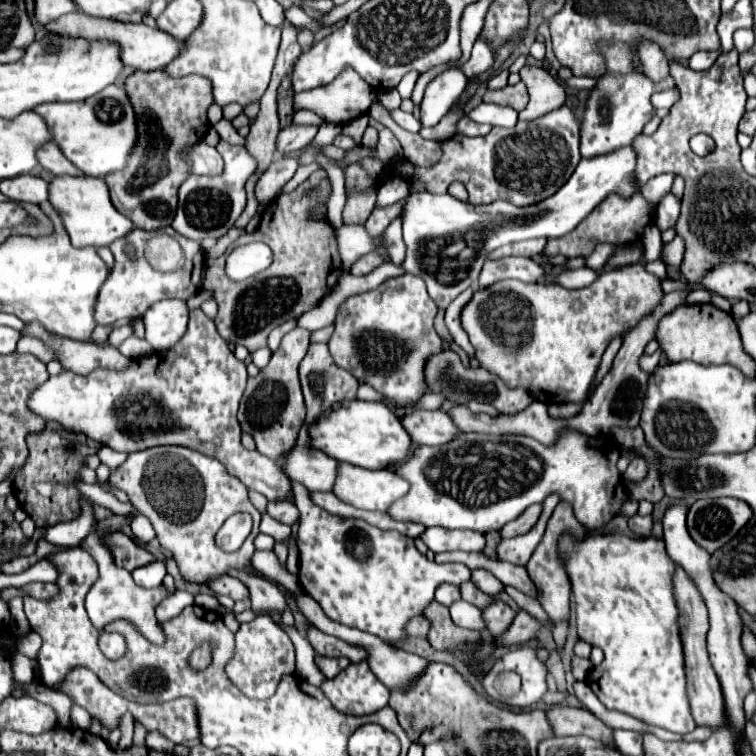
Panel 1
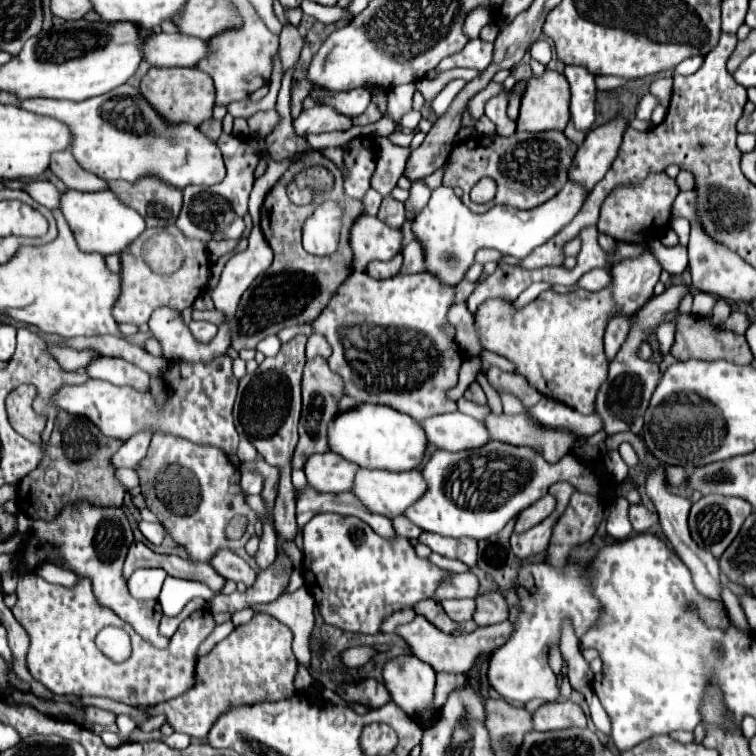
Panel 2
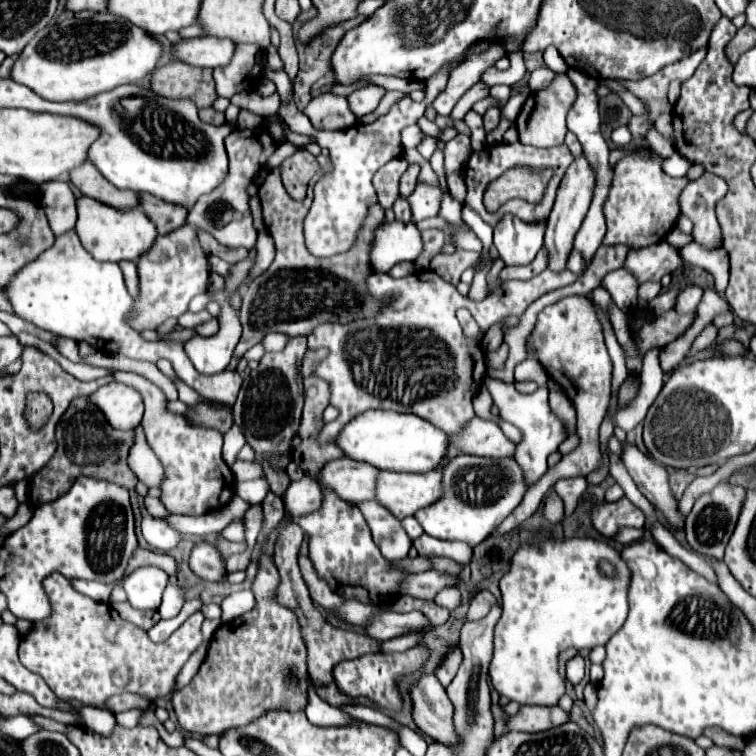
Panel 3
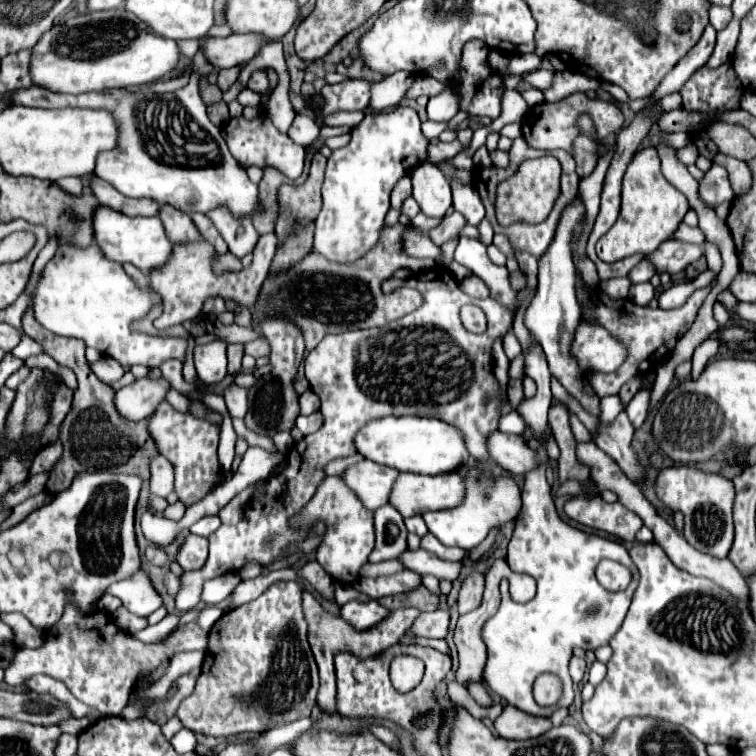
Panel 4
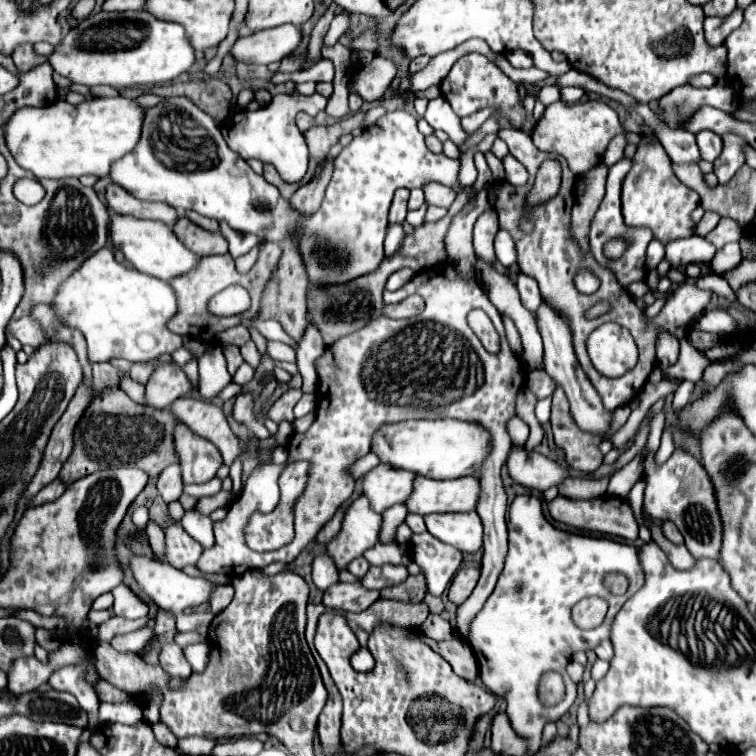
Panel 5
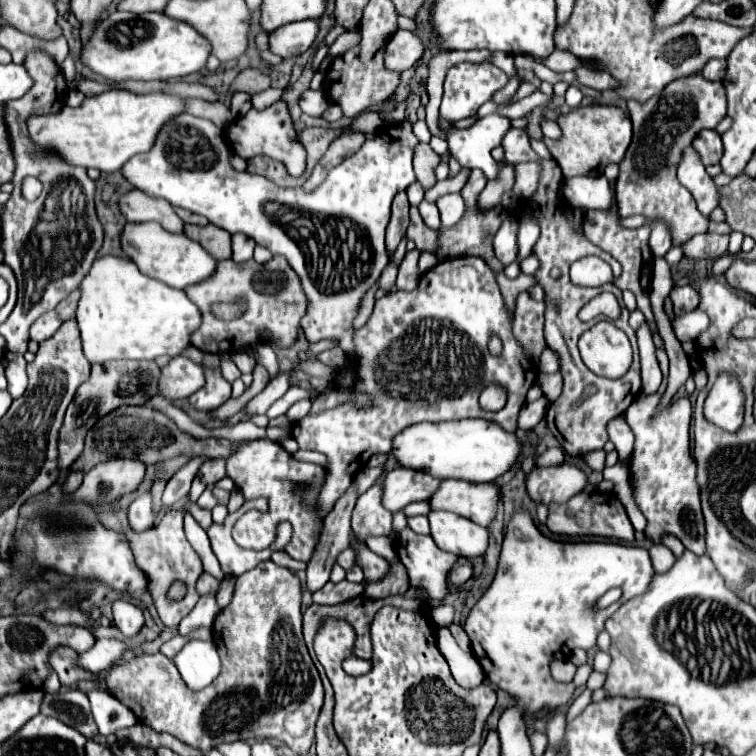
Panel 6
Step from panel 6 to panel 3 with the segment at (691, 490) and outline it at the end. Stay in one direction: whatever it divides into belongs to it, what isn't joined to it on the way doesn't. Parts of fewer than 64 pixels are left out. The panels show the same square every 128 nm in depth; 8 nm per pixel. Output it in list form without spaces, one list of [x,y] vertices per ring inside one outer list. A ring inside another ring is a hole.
[[[728,482],[718,484],[710,494],[702,494],[696,502],[694,508],[690,512],[690,526],[686,526],[686,540],[692,546],[692,550],[696,550],[702,556],[714,556],[714,558],[722,558],[724,556],[724,548],[734,532],[738,514],[740,514],[740,504],[744,500],[744,488],[742,486],[732,486]]]

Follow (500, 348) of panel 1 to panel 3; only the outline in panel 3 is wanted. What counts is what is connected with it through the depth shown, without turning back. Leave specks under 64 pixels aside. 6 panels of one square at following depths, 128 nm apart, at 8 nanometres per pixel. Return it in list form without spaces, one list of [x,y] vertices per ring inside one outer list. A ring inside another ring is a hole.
[[[666,240],[642,248],[640,252],[628,252],[626,260],[628,264],[624,264],[624,268],[632,270],[640,284],[646,280],[660,280],[664,274],[674,274],[684,264],[680,250]],[[568,296],[558,300],[556,304],[546,306],[538,314],[538,322],[534,332],[528,338],[532,346],[538,348],[538,362],[546,368],[546,372],[564,388],[566,396],[574,404],[578,412],[578,438],[580,444],[574,448],[570,454],[562,456],[562,460],[550,468],[542,478],[536,488],[528,488],[524,500],[520,506],[490,534],[502,536],[518,528],[524,520],[528,520],[540,506],[544,494],[548,488],[568,476],[588,476],[592,470],[598,470],[602,466],[602,452],[600,452],[600,440],[598,440],[598,428],[606,416],[608,402],[610,402],[610,380],[612,380],[612,360],[604,344],[602,336],[602,326],[592,310],[592,302],[586,296]]]

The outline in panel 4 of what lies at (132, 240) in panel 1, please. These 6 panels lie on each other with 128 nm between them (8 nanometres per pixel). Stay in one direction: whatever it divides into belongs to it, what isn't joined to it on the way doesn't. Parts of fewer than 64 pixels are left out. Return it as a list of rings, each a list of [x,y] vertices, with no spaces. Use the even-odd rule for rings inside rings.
[[[264,234],[260,236],[256,248],[254,248],[254,260],[246,270],[240,272],[224,272],[224,274],[214,274],[212,270],[212,260],[216,256],[216,250],[208,242],[192,242],[192,244],[176,244],[176,252],[172,254],[172,264],[168,268],[160,268],[156,272],[150,272],[150,284],[160,292],[164,300],[164,312],[160,318],[154,320],[154,328],[164,330],[174,324],[182,324],[186,320],[196,320],[202,314],[204,300],[212,296],[220,296],[222,300],[232,300],[236,304],[242,304],[246,308],[254,308],[260,288],[268,276],[270,262],[274,258],[278,246],[276,234]]]

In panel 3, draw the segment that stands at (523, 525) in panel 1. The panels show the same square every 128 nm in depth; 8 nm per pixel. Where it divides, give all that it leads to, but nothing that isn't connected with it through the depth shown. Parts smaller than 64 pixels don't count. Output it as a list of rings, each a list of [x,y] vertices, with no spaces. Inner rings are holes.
[[[552,490],[546,496],[546,506],[544,506],[544,516],[546,520],[550,520],[552,524],[560,524],[564,518],[564,502],[562,498]]]

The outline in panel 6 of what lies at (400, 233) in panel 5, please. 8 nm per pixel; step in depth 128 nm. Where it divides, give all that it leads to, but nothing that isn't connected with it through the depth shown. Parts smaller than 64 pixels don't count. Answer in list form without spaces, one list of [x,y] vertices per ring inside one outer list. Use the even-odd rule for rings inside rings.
[[[388,264],[386,266],[386,270],[382,272],[382,276],[380,276],[380,280],[378,280],[378,288],[380,290],[384,290],[386,294],[390,294],[392,290],[394,290],[394,282],[396,282],[396,266],[394,264]]]

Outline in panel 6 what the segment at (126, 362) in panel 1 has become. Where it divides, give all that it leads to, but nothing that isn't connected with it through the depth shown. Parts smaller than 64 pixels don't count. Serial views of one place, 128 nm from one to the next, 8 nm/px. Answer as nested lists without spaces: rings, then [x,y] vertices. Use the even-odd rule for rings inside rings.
[[[222,458],[206,460],[200,468],[200,476],[206,484],[214,484],[214,482],[226,478],[226,460],[222,460]]]

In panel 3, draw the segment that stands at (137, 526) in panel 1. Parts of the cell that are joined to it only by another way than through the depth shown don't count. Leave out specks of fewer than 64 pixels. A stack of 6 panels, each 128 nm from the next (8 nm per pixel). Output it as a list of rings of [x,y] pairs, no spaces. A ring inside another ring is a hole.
[[[146,514],[142,518],[142,536],[146,538],[146,542],[156,548],[156,550],[172,550],[178,546],[180,542],[180,532],[176,532],[166,520],[162,518],[154,518],[150,514]]]

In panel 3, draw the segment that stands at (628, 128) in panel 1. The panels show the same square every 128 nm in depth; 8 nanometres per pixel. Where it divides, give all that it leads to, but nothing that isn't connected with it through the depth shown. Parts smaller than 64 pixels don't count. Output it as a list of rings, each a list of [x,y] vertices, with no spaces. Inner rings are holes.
[[[584,156],[572,162],[568,172],[564,174],[564,180],[560,182],[558,196],[556,196],[554,208],[550,212],[546,234],[544,234],[544,250],[548,252],[548,270],[552,270],[556,274],[566,270],[568,256],[574,248],[574,236],[580,230],[582,220],[584,220],[590,200],[592,200],[592,184],[594,184],[594,172],[592,172],[592,168],[588,168],[588,160],[584,160]]]

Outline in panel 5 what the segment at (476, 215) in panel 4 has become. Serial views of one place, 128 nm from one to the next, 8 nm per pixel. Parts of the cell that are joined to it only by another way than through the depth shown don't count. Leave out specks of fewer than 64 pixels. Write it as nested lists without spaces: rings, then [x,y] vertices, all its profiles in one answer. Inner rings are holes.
[[[176,96],[176,98],[166,98],[162,104],[154,108],[148,108],[148,116],[144,120],[144,134],[140,138],[140,144],[136,146],[136,152],[116,160],[116,164],[112,164],[110,178],[140,200],[160,200],[174,206],[180,214],[184,210],[194,210],[218,222],[224,220],[238,232],[256,234],[260,242],[280,244],[286,238],[292,238],[306,266],[306,278],[310,288],[326,288],[326,286],[348,284],[360,276],[374,272],[380,266],[384,258],[388,208],[398,188],[410,190],[410,188],[422,188],[428,182],[440,182],[460,192],[464,188],[458,186],[456,178],[458,168],[460,160],[428,152],[428,148],[424,146],[424,136],[418,132],[416,118],[412,114],[408,114],[406,110],[394,110],[382,116],[370,128],[366,128],[362,136],[356,136],[346,148],[342,148],[342,152],[334,160],[334,176],[326,188],[326,196],[322,200],[320,210],[310,216],[302,216],[290,206],[288,200],[282,198],[276,186],[268,184],[264,176],[254,174],[252,168],[248,168],[248,164],[226,146],[220,128],[212,116],[202,112],[188,98]],[[316,236],[328,236],[328,240],[336,244],[336,252],[340,252],[340,258],[344,260],[336,260],[336,264],[320,264],[320,260],[316,260],[316,252],[312,252],[312,248],[316,248]]]

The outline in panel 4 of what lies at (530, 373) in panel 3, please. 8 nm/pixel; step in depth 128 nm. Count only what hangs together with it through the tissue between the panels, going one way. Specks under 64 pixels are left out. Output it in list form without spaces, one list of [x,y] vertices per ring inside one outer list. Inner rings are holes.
[[[522,378],[508,382],[508,400],[510,400],[510,404],[512,404],[512,410],[516,410],[516,408],[522,404],[522,400],[524,400]]]

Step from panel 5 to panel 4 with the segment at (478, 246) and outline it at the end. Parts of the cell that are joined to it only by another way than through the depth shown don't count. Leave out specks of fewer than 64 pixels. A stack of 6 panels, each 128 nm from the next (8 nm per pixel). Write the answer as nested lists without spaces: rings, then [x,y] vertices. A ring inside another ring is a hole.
[[[484,218],[480,224],[478,224],[478,232],[480,232],[480,242],[482,244],[492,244],[492,236],[494,236],[494,232],[492,232],[492,226],[490,226],[490,222],[488,222],[488,218]]]

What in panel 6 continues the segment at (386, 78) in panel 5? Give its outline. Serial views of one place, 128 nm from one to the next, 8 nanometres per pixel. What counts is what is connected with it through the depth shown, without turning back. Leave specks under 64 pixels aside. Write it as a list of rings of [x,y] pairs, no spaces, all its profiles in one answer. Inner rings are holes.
[[[400,30],[396,32],[396,36],[392,36],[388,44],[386,64],[396,72],[404,72],[412,68],[422,58],[422,54],[424,54],[424,42],[420,40],[420,36],[408,30]]]

